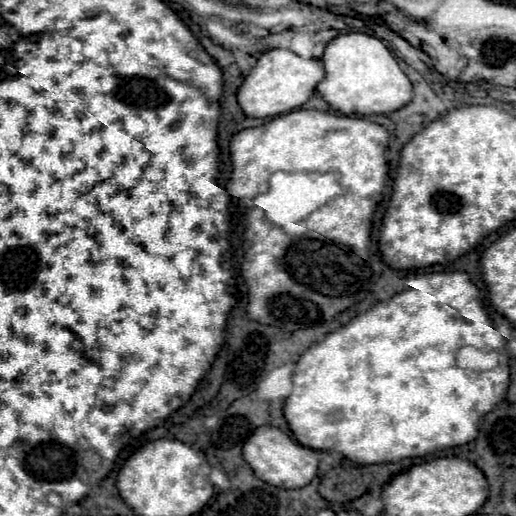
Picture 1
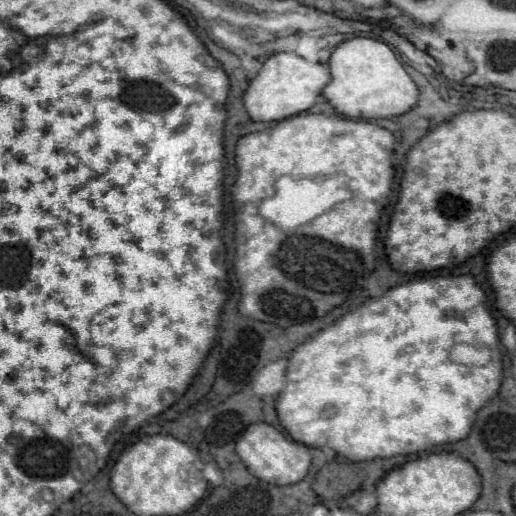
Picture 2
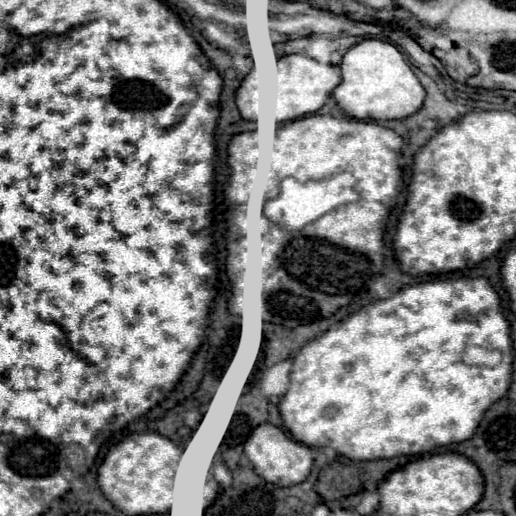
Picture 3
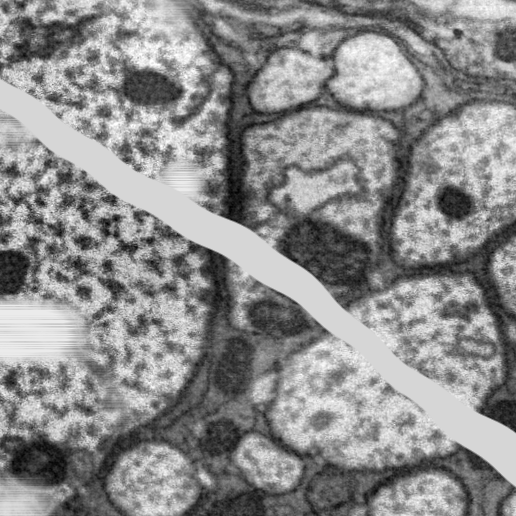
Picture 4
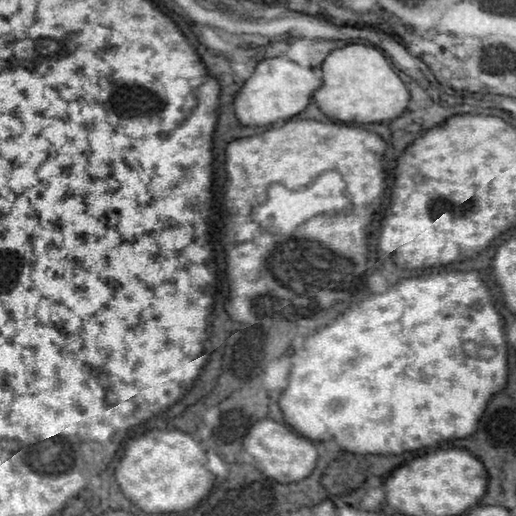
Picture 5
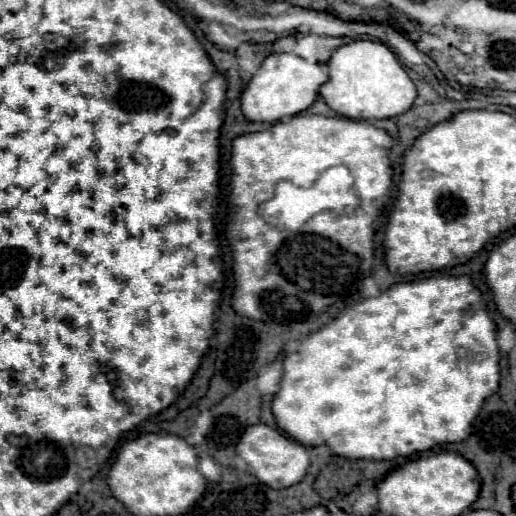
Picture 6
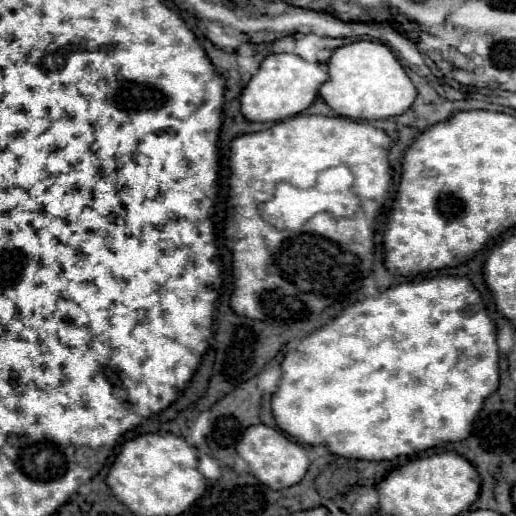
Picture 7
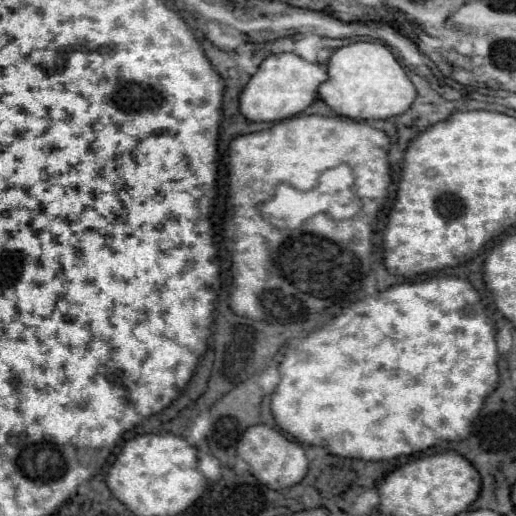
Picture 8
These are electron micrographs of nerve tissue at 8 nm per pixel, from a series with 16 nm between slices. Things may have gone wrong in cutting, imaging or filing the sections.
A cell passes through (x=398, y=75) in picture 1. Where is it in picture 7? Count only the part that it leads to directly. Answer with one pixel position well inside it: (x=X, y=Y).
(x=366, y=81)

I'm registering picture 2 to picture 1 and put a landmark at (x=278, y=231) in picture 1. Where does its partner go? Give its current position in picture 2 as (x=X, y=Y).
(x=271, y=227)

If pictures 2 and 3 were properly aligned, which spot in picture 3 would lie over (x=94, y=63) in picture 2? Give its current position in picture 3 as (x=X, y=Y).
(x=88, y=62)

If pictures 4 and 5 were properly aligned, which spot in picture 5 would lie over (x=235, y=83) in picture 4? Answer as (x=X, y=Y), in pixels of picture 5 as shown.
(x=223, y=95)

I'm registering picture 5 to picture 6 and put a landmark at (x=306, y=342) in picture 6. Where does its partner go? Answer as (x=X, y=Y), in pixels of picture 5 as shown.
(x=313, y=337)

